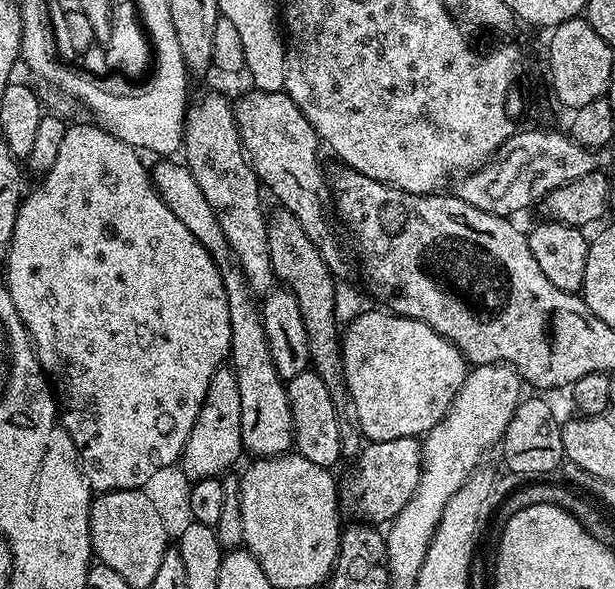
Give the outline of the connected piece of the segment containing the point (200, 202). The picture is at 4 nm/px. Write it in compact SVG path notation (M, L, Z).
M164 157L156 164L151 164L150 174L156 192L166 201L170 213L198 237L200 244L210 253L214 265L220 271L222 285L226 289L228 308L230 309L230 329L232 330L232 350L230 366L238 377L238 394L242 397L242 441L245 452L253 451L256 457L285 454L293 446L292 418L288 388L281 379L278 369L274 369L274 361L270 357L270 347L266 345L264 318L260 316L259 306L254 302L248 289L244 274L236 265L232 250L228 248L226 233L218 225L218 217L214 217L214 209L210 209L210 201L202 194L198 181L194 181L194 173L190 173L187 162L172 163L171 158Z

